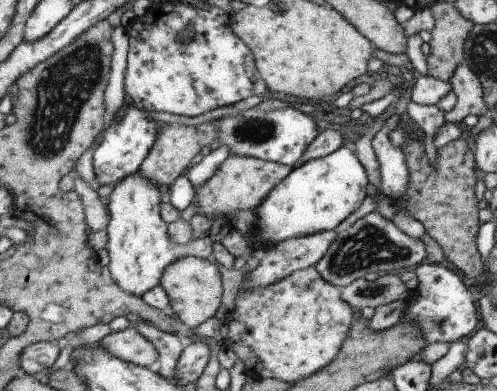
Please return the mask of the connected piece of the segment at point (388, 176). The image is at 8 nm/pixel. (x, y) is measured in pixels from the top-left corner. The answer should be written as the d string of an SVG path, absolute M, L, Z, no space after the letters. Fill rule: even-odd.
M398 114L390 116L384 126L375 134L371 145L380 165L381 192L389 199L399 198L401 200L409 184L409 174L405 168L402 148L395 146L389 137L391 131L399 127L399 122L401 120Z

